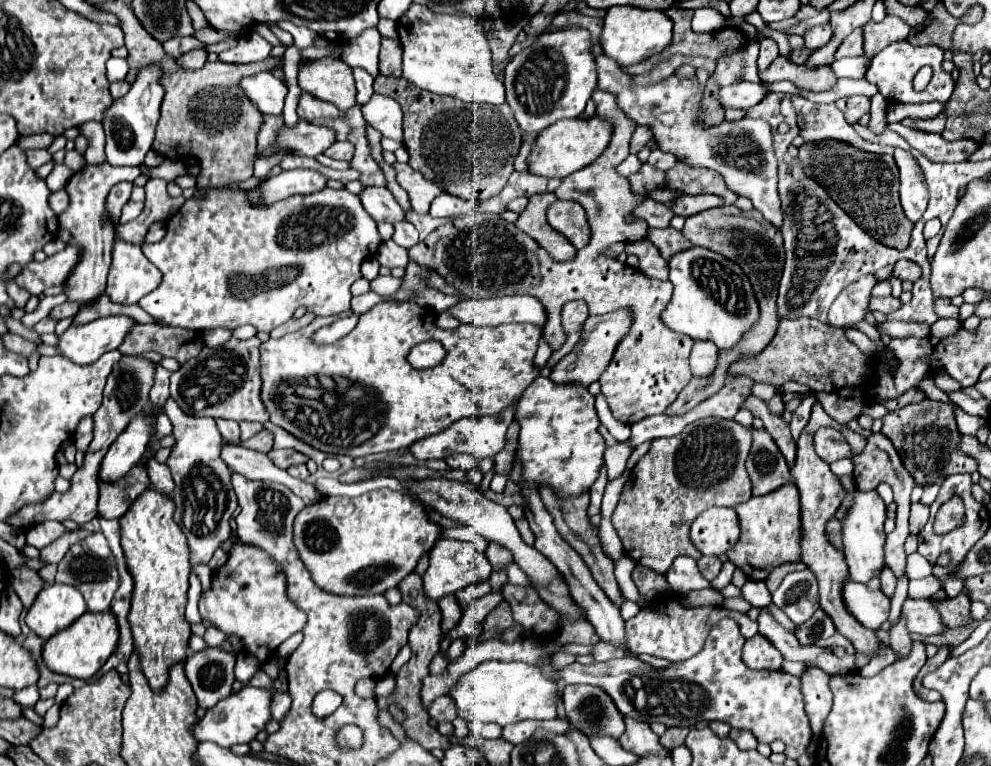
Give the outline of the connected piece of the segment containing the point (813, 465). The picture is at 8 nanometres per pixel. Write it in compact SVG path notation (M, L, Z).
M816 403L812 407L812 415L810 415L810 421L808 425L804 427L800 439L796 441L796 463L794 467L790 469L792 477L794 477L794 483L800 491L800 503L802 503L802 531L804 531L804 543L802 543L802 563L806 563L816 579L818 579L818 585L820 585L820 607L822 611L832 619L836 631L840 635L844 635L856 649L856 653L862 653L862 655L868 655L868 657L876 657L880 653L880 641L876 637L874 631L868 631L866 627L862 627L860 623L856 623L856 619L852 619L852 615L846 613L846 607L844 607L844 601L840 601L840 587L844 585L844 579L848 579L848 567L844 563L844 555L840 549L836 549L830 541L828 541L828 535L826 535L826 523L834 517L836 509L840 507L846 491L844 487L840 485L840 479L830 471L830 465L826 461L822 461L816 451L814 451L814 443L812 443L812 437L814 433L820 429L820 427L834 427L838 429L846 441L850 443L850 447L854 451L862 451L864 449L864 443L866 443L866 437L850 431L846 425L840 425L836 423L832 417L826 415L826 411L822 409L820 403Z

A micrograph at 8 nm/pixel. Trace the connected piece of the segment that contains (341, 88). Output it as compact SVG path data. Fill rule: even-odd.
M314 59L298 71L298 85L316 99L348 111L356 105L356 87L352 69L340 59Z

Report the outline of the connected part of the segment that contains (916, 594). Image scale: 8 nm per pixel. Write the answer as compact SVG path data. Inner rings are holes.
M930 575L926 579L920 579L920 581L910 581L910 587L908 587L908 597L914 597L914 599L928 599L932 597L936 591L940 591L942 587L936 583L936 579Z

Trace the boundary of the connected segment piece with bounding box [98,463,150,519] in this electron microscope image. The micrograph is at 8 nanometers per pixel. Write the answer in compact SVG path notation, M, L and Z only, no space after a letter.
M134 465L122 479L100 485L98 511L104 519L120 519L134 499L150 487L146 465Z

